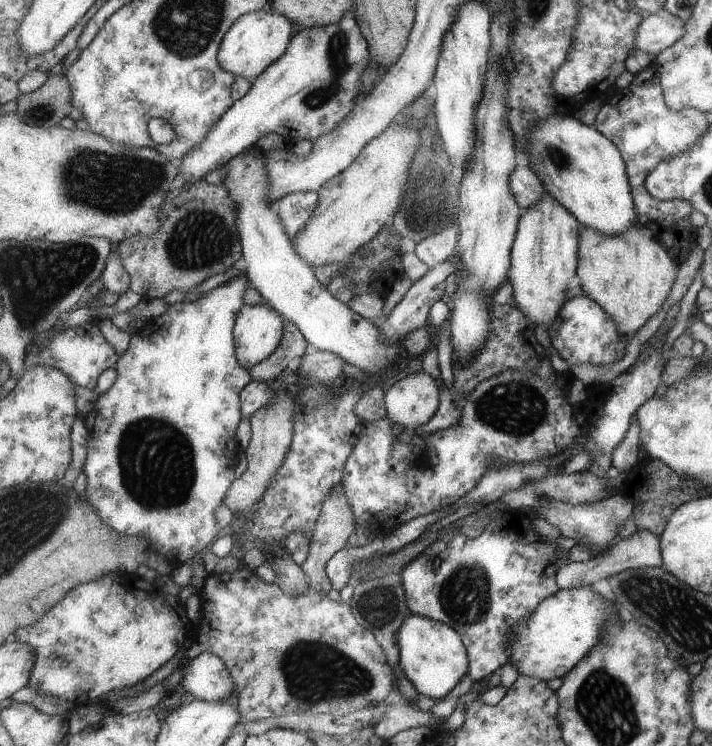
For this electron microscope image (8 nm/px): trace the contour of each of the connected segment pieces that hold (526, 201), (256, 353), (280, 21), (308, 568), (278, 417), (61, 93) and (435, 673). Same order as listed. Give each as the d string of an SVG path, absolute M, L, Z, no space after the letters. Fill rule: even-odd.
M520 160L517 168L511 172L510 183L513 195L523 210L537 204L545 194L546 188L541 178L524 160Z
M271 304L241 308L234 328L236 356L245 369L267 360L280 348L287 320Z
M259 10L241 16L227 34L220 47L219 61L225 70L234 76L245 76L251 83L261 76L271 64L285 55L293 40L293 23L289 18L278 14L275 10Z
M341 482L339 486L335 484L333 492L327 496L327 500L325 500L323 504L321 518L319 518L319 522L315 524L315 530L313 530L313 534L311 534L312 541L308 560L301 565L301 568L304 569L307 575L310 586L313 586L315 590L334 593L333 584L327 575L325 566L327 566L327 562L329 562L339 550L343 550L343 548L349 545L349 538L351 538L351 534L353 534L355 528L357 528L355 525L355 512L353 512L353 508L351 508L351 504L349 504L349 498L345 496L345 484L344 482Z
M285 392L275 393L275 404L267 406L267 408L261 408L261 412L255 414L250 420L252 439L250 440L250 445L245 450L248 467L233 482L233 486L229 488L228 496L225 496L225 505L232 512L233 516L243 516L249 510L253 510L253 506L269 490L269 486L271 486L277 470L285 462L293 441L297 408L294 394L290 395L292 395L292 398L289 398Z
M65 70L50 72L49 80L31 94L22 94L16 101L17 114L26 124L53 127L73 112L73 92Z
M411 614L405 618L398 634L400 664L406 679L415 687L418 694L433 700L446 698L461 678L469 673L468 648L459 633L443 621L435 621Z

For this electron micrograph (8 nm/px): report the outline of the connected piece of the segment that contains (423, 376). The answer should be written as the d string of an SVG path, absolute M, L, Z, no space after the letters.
M415 367L387 390L384 401L387 417L393 423L416 429L440 411L441 390L435 378Z

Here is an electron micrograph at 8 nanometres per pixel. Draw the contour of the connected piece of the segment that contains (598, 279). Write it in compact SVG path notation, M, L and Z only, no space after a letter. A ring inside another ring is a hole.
M638 224L619 236L603 236L595 228L582 228L577 268L581 290L615 320L624 338L633 338L667 304L678 267L657 234L646 226Z

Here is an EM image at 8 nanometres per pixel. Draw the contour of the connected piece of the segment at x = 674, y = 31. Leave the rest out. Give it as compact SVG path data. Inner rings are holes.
M666 9L655 14L646 14L637 32L636 49L648 56L659 55L685 36L685 23L681 16L675 16Z

